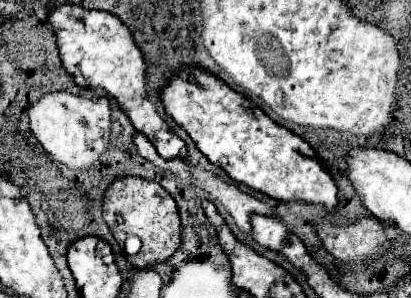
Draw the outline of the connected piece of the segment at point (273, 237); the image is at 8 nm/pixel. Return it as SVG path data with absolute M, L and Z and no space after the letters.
M253 215L251 217L251 225L253 225L253 239L259 241L261 245L283 253L283 235L289 233L283 227L283 221L279 217L261 217L261 215Z

